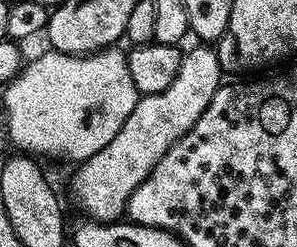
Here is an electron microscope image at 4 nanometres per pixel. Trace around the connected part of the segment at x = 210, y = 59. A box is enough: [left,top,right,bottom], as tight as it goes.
[72,46,222,223]

